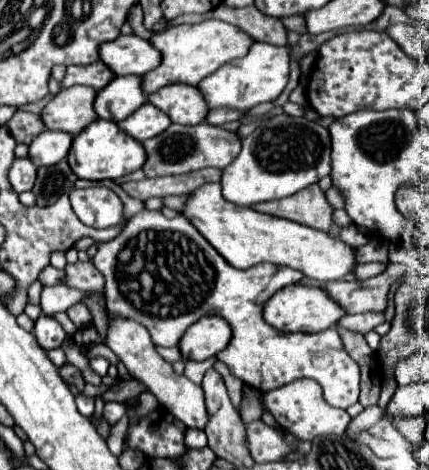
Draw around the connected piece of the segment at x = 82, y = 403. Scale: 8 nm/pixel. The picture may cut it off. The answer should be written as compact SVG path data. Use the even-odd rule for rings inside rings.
M77 395L77 409L79 409L81 415L91 419L91 415L93 415L93 399L85 397L85 395Z

